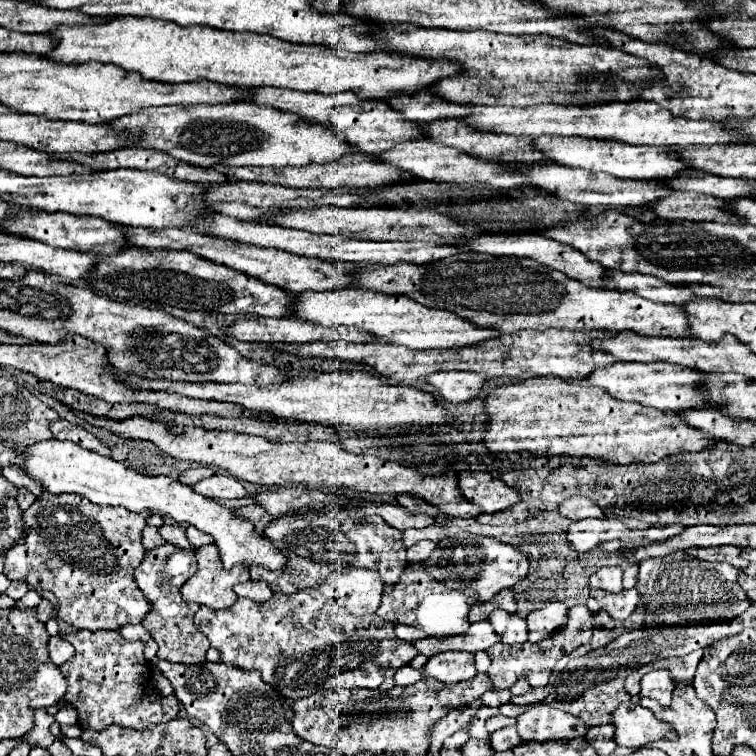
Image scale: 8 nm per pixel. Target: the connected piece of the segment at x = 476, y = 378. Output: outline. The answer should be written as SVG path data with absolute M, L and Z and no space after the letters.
M437 372L427 376L427 382L437 388L437 392L447 402L467 402L475 400L489 378L485 374L473 372Z

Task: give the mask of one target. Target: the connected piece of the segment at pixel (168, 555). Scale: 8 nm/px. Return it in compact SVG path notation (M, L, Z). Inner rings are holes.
M163 544L159 548L151 548L145 552L145 558L135 568L135 582L143 590L143 594L149 596L153 608L141 622L149 632L151 638L159 644L157 656L167 662L179 662L179 664L201 664L205 662L205 654L211 648L209 640L195 628L193 616L200 605L189 603L181 596L181 586L185 580L191 578L191 574L197 572L197 560L193 550L183 550L173 544Z

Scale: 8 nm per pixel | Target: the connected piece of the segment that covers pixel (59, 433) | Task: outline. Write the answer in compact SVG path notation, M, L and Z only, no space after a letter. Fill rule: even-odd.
M59 418L57 422L51 422L51 432L53 432L53 438L57 438L57 440L69 440L87 450L95 450L101 456L109 456L109 450L103 448L103 444L91 432L87 432L85 428L77 426L77 424L71 424L71 422Z

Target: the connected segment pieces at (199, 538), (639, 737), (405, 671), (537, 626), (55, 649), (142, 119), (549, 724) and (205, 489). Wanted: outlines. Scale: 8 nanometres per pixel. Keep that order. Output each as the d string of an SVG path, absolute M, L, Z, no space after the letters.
M189 526L189 528L187 528L187 538L189 538L191 546L195 546L195 548L199 548L199 546L203 546L203 544L211 544L211 542L213 542L213 538L211 538L211 536L207 536L205 532L199 532L195 526Z
M625 702L615 712L611 722L615 724L615 744L627 748L643 748L655 740L675 740L677 732L671 724L655 718L655 714L639 704Z
M403 666L403 668L395 674L395 682L397 682L399 686L411 686L411 684L423 680L423 678L425 678L425 674L423 674L421 670L411 668L411 666Z
M553 602L545 608L533 610L527 616L527 624L529 624L529 642L541 642L545 638L551 638L555 632L563 630L567 626L567 614L569 606L561 604L561 602Z
M53 636L49 640L49 650L51 650L51 660L55 666L63 666L75 652L75 648L67 644L67 640L63 640L61 636Z
M249 102L219 104L219 106L161 106L149 108L139 116L123 116L123 120L111 122L115 128L143 128L147 140L143 148L155 148L167 152L173 158L187 160L193 166L305 166L327 164L347 154L347 140L337 136L331 128L303 120L293 112L283 112L271 106L259 106Z
M535 704L521 716L517 716L517 728L523 740L573 740L587 734L589 726L567 712L561 712L553 706Z
M215 474L207 480L201 480L193 486L193 490L205 498L211 498L211 500L223 500L223 498L243 498L247 496L243 484L229 476L229 474Z

